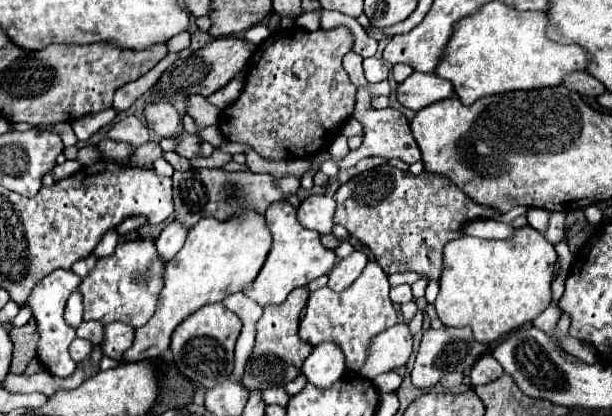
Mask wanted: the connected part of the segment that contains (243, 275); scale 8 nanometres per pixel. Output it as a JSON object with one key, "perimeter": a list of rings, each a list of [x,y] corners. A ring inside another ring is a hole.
{"perimeter":[[[247,213],[239,221],[215,221],[211,217],[189,229],[181,251],[165,265],[165,283],[159,293],[155,315],[135,331],[131,349],[123,355],[125,363],[159,357],[169,349],[175,327],[203,305],[223,301],[231,293],[245,291],[259,275],[271,249],[271,233],[263,217]]]}

